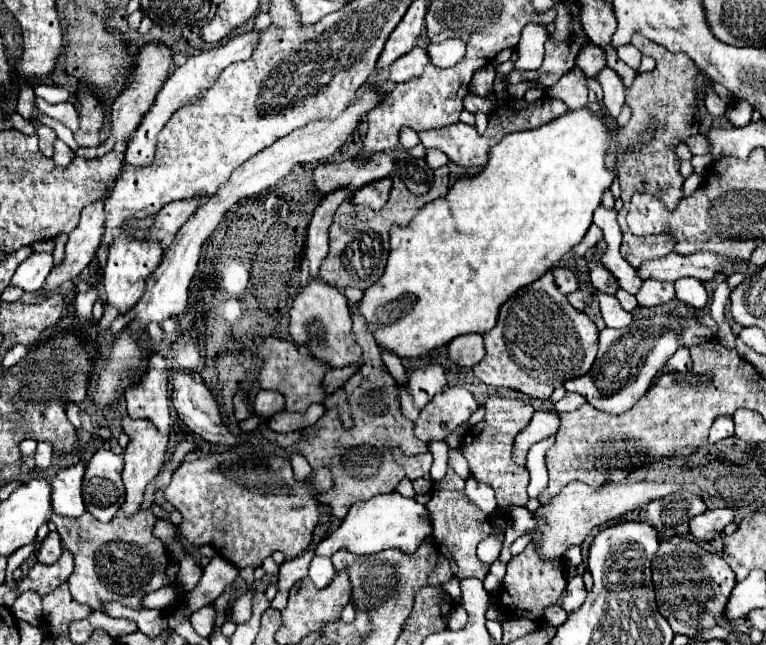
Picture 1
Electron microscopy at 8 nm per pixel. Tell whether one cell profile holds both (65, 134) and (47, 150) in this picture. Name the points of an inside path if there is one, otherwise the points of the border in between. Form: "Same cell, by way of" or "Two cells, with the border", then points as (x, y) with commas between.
Two cells, with the border (37, 124), (46, 125), (46, 127), (51, 127), (51, 129), (53, 129), (57, 133), (58, 140)

